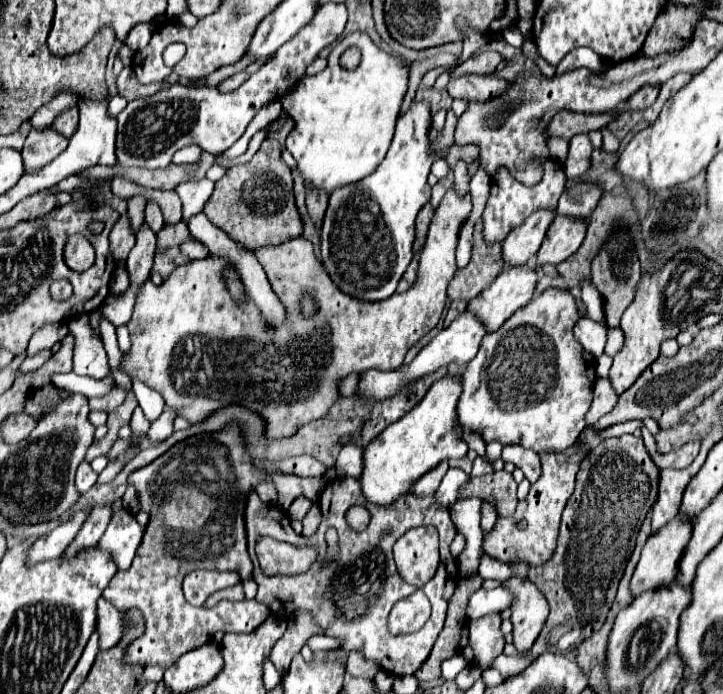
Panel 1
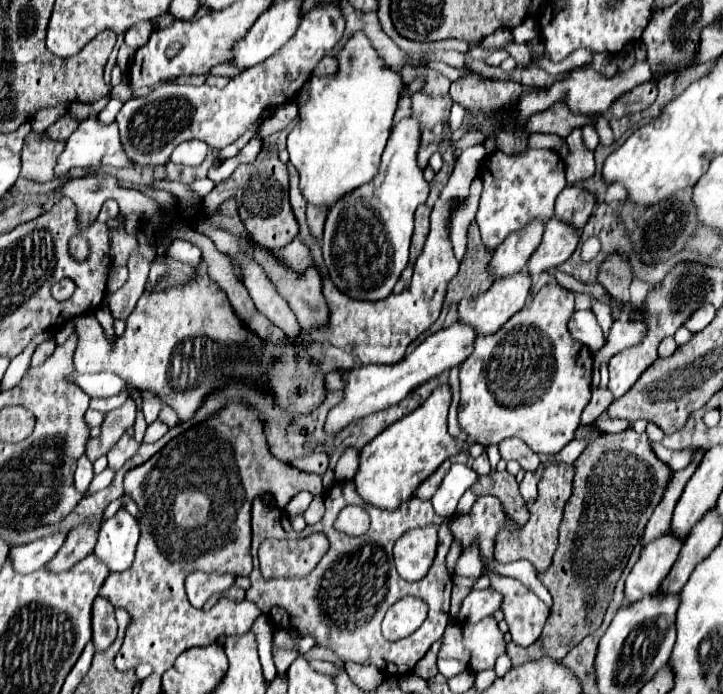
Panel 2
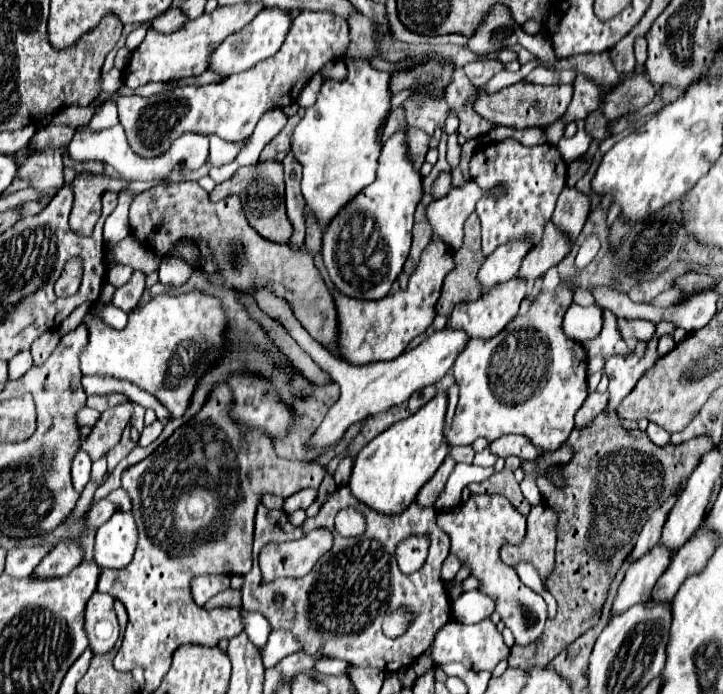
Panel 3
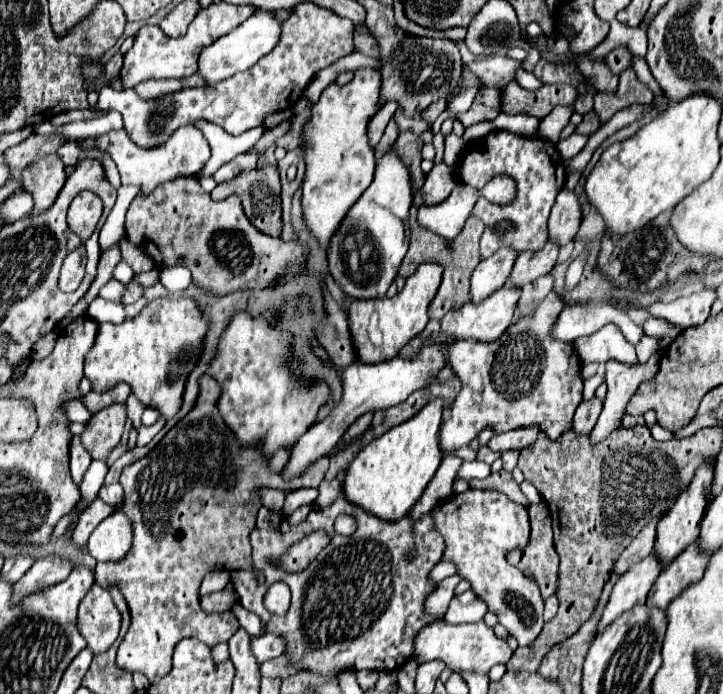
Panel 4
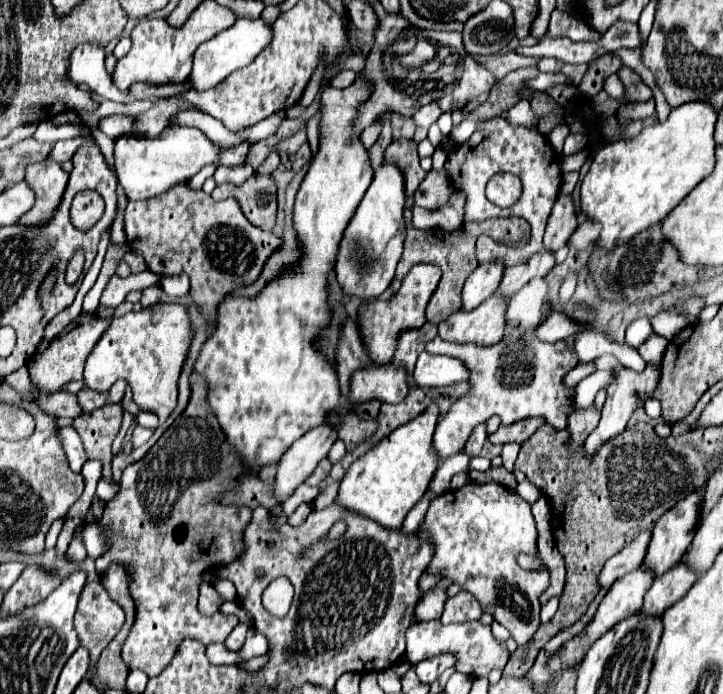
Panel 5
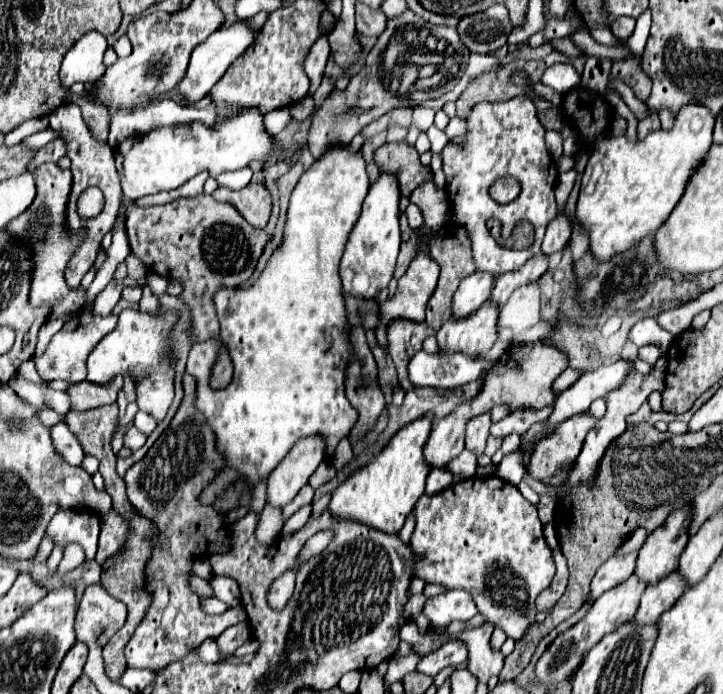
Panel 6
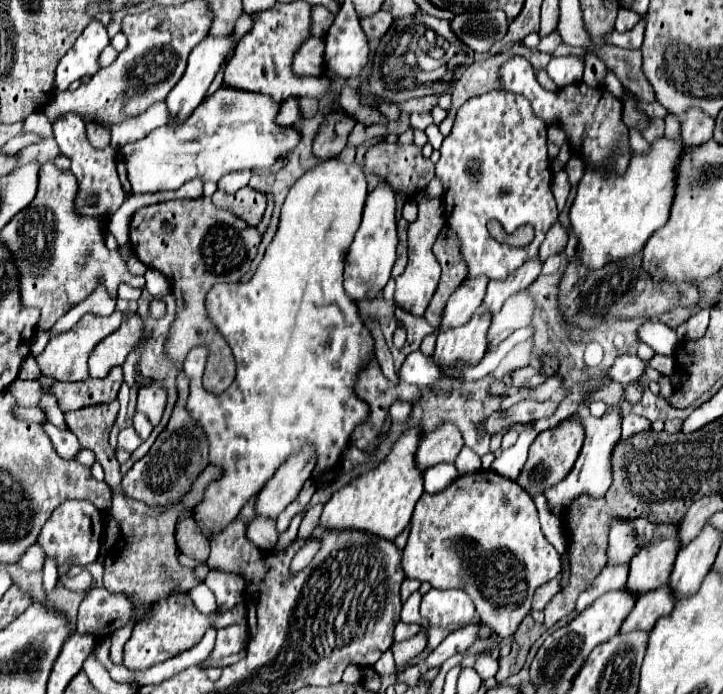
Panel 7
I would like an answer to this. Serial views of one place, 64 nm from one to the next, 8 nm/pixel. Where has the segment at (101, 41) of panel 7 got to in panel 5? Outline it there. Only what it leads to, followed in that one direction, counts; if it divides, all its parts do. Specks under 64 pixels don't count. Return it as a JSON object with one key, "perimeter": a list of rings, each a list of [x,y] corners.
{"perimeter":[[[84,42],[76,46],[68,64],[68,80],[72,84],[86,84],[106,100],[126,104],[126,94],[112,88],[110,74],[106,74],[104,68],[104,56],[104,46],[100,44]]]}

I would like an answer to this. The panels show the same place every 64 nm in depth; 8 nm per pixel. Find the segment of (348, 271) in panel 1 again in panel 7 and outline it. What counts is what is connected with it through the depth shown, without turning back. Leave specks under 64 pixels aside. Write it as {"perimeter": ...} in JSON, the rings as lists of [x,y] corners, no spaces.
{"perimeter":[[[380,184],[368,194],[362,224],[348,250],[346,270],[344,270],[344,290],[354,302],[376,298],[390,280],[390,270],[396,260],[396,244],[398,244],[394,210],[396,210],[396,202],[394,202],[392,186]]]}

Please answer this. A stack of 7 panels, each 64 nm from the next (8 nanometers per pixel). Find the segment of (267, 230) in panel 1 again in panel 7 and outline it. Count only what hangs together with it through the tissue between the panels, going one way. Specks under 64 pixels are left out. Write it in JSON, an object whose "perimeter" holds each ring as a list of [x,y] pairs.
{"perimeter":[[[242,188],[236,194],[226,194],[222,190],[216,190],[216,194],[212,196],[212,202],[216,208],[228,210],[240,216],[250,226],[256,226],[260,222],[266,208],[266,196],[252,188]]]}

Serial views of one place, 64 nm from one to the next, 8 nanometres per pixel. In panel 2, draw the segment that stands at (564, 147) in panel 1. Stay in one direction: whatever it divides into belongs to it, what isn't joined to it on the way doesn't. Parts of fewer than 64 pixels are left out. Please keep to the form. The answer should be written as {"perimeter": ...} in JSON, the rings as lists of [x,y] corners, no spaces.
{"perimeter":[[[532,132],[532,134],[528,134],[528,144],[530,144],[530,148],[560,148],[562,138],[554,136],[554,134]]]}

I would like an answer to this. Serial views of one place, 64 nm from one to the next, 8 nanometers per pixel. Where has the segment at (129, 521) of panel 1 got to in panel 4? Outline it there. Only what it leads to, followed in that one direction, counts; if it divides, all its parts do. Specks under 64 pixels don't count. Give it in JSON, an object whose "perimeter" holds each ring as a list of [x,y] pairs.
{"perimeter":[[[114,514],[102,520],[88,540],[88,552],[98,562],[120,560],[128,550],[128,524],[124,514]]]}

